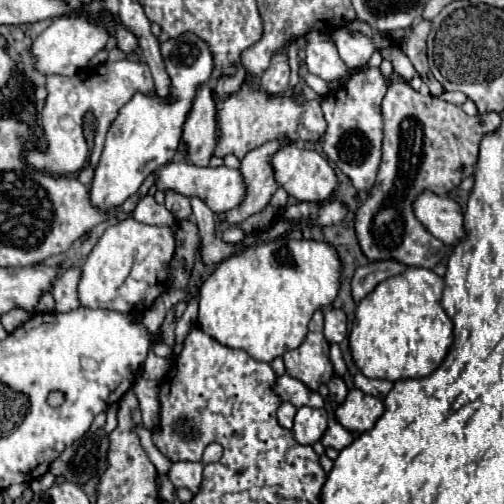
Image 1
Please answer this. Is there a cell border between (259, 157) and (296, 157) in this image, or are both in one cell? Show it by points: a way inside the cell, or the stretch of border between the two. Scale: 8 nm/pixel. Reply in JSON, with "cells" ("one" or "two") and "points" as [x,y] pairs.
{"cells":"two","points":[[279,187],[274,178],[274,169],[271,167],[270,158],[280,146],[287,144],[288,139]]}

